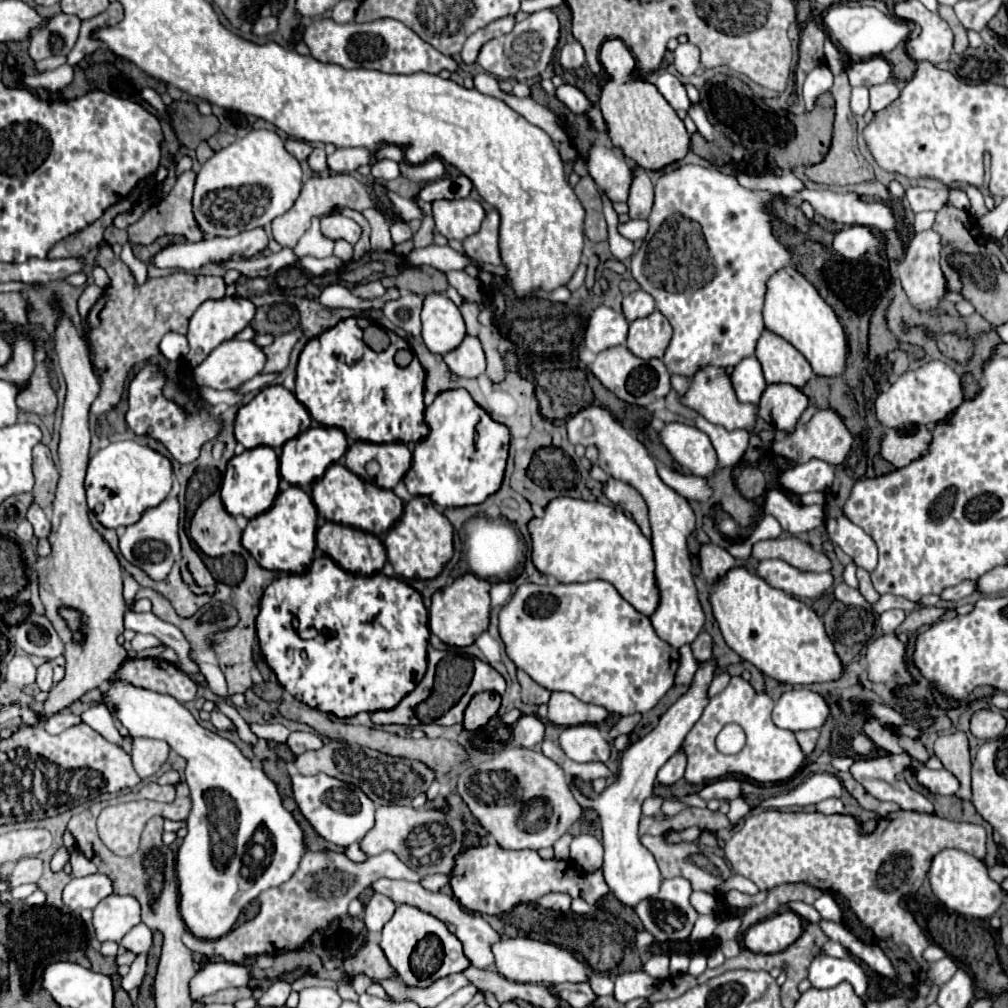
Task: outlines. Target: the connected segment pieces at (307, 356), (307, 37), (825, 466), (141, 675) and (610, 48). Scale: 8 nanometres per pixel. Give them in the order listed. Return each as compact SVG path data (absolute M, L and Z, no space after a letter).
M351 317L351 319L345 319L345 321L341 321L341 323L337 323L333 329L329 329L329 331L325 331L323 335L319 335L319 337L315 337L315 339L311 339L307 345L305 345L305 349L303 349L303 353L299 355L299 363L297 363L297 387L295 387L295 397L307 407L307 411L309 411L309 415L319 423L319 425L325 425L325 427L339 427L351 441L369 441L369 443L417 443L417 441L421 441L421 439L425 439L427 435L429 435L429 427L427 427L427 423L425 423L425 415L423 415L423 411L425 411L425 403L423 403L423 391L425 391L425 373L423 373L423 367L421 367L421 363L419 363L419 359L415 357L413 361L411 361L411 365L409 367L397 367L395 365L395 361L393 361L393 349L387 349L387 351L381 351L381 353L377 353L377 351L373 351L371 347L367 347L365 343L363 343L363 329L361 329L361 321L359 319L355 319L355 317Z
M319 19L305 29L303 41L317 61L337 63L345 69L361 67L383 73L399 73L399 75L413 75L413 73L439 75L441 71L457 69L453 57L439 53L421 37L417 37L407 25L395 19L377 19L373 23L363 23L363 25L359 23L339 25L333 19Z
M811 459L807 463L787 469L779 477L779 481L785 489L797 495L803 495L809 491L827 491L833 483L833 467L825 461Z
M127 659L119 669L119 675L139 687L167 693L183 703L193 701L197 695L197 685L163 659Z
M619 39L605 41L601 47L601 65L607 73L607 81L603 83L599 107L611 145L645 171L661 171L663 167L681 161L689 153L691 137L657 87L635 75L635 57L625 43Z

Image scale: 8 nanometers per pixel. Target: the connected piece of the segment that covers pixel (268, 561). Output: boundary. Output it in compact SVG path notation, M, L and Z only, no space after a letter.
M287 487L279 491L273 507L249 521L243 531L243 547L255 557L255 561L269 571L303 573L315 557L315 533L317 533L317 509L313 499L301 491L301 487Z

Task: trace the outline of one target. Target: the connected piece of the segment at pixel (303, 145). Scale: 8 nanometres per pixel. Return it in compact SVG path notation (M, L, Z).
M287 139L287 141L285 141L285 147L287 147L287 151L289 151L293 157L297 157L299 161L305 161L305 159L311 155L311 151L313 151L313 147L311 147L307 141L295 141L295 139Z

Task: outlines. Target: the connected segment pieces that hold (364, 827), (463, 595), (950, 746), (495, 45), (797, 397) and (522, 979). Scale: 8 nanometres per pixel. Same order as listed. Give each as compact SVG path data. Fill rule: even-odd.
M297 773L291 777L291 783L293 783L293 797L295 797L301 813L323 839L327 839L335 845L347 847L355 841L361 841L363 835L367 835L371 831L375 803L359 787L343 783L343 781L323 775L323 773L313 775L313 777ZM327 791L329 791L329 799L325 799Z
M471 573L457 579L453 585L437 591L431 599L429 607L429 629L449 647L469 647L475 639L487 631L489 627L489 611L491 611L491 597L489 597L489 581L479 579Z
M963 731L943 735L935 741L933 751L937 759L943 763L947 771L951 771L959 779L959 791L955 793L959 799L971 799L971 757L969 757L969 743Z
M541 9L537 13L531 13L527 19L519 21L515 29L509 35L501 35L497 39L491 39L483 45L477 63L491 75L495 75L499 81L531 81L545 73L547 65L553 61L555 47L559 43L561 31L559 31L559 19L553 9Z
M769 385L759 401L759 415L775 429L785 433L795 431L801 413L809 401L797 387L791 385Z
M527 935L501 937L497 943L493 943L491 951L495 955L497 973L515 983L541 983L547 987L557 983L589 983L591 967L581 959L577 959L573 951L553 943L531 939Z

